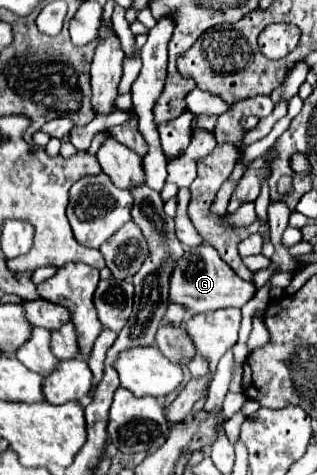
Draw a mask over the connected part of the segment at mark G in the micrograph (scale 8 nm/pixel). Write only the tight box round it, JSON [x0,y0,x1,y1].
[170,245,254,313]

